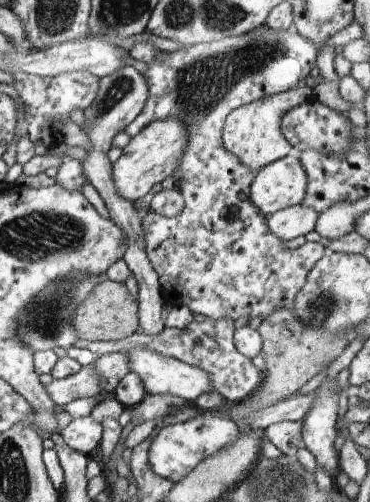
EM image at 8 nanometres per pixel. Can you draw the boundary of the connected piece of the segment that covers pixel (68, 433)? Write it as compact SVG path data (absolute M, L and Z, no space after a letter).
M89 415L74 419L62 428L61 433L66 446L89 457L91 451L97 449L101 443L103 426Z

